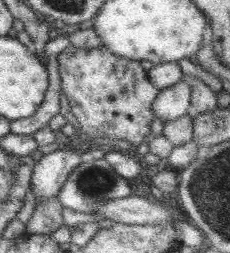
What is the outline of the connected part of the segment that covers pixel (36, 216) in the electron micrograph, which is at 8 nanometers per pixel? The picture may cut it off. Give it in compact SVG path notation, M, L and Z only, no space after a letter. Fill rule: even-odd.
M59 197L36 204L26 224L26 231L29 234L52 235L57 229L65 226L63 208L65 207L59 201Z

